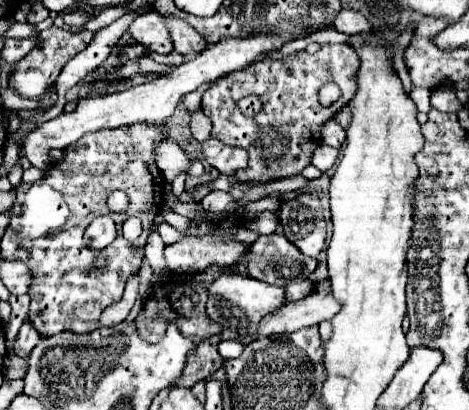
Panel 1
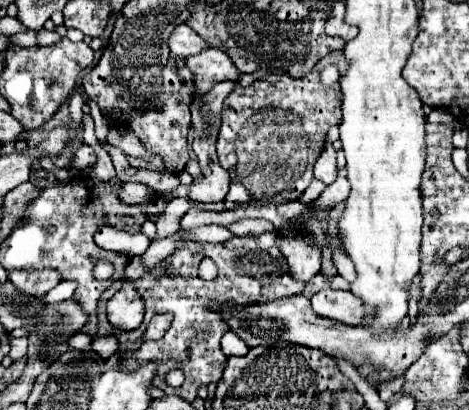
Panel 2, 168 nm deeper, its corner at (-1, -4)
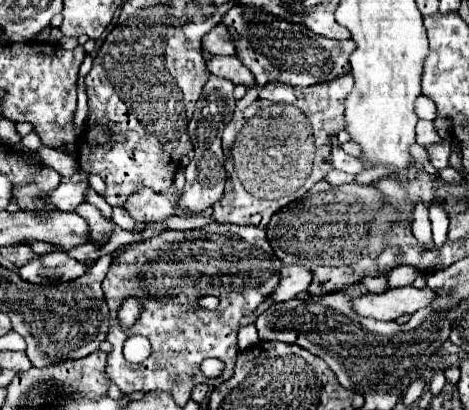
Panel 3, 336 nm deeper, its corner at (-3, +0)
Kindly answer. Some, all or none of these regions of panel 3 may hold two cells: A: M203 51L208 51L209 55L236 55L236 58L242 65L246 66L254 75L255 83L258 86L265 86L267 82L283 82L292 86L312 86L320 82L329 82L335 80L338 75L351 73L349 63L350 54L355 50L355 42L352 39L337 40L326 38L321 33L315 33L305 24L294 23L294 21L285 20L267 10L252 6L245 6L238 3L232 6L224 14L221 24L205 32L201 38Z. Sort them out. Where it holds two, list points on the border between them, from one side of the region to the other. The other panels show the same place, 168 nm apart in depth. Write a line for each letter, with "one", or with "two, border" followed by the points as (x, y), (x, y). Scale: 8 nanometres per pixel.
A: two, border (221, 22), (230, 34), (235, 54)

